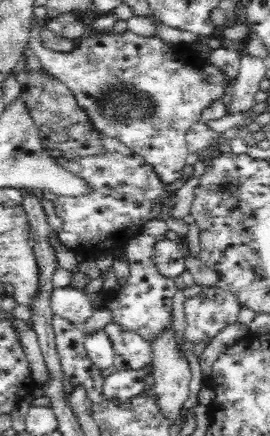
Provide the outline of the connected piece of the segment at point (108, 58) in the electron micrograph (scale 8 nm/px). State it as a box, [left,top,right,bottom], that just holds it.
[27,18,226,185]

